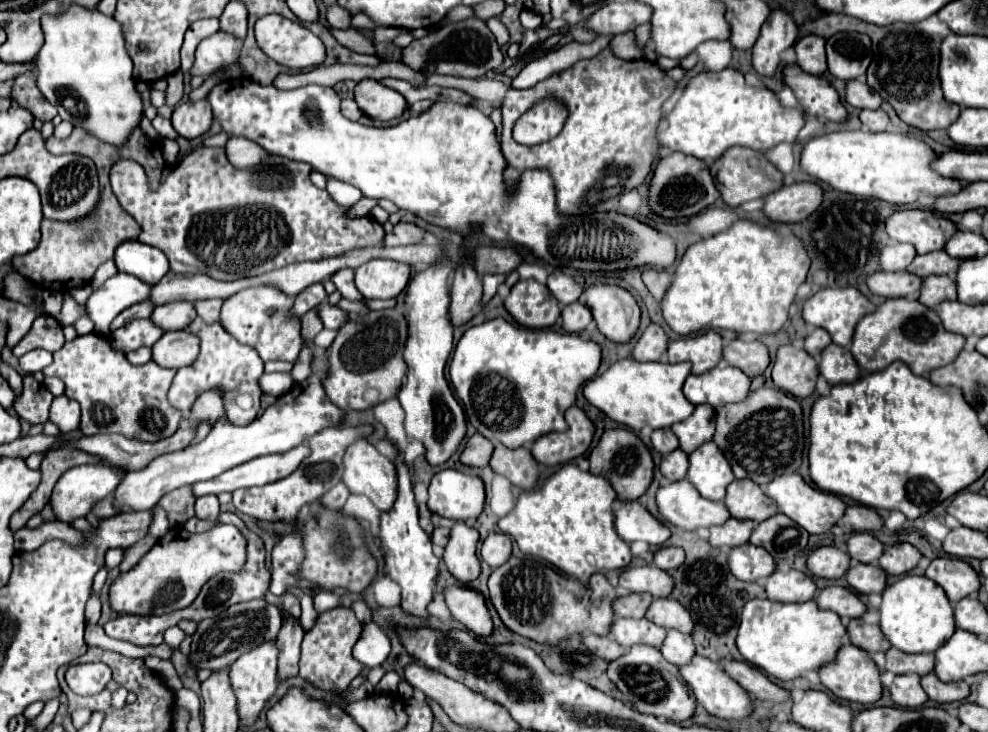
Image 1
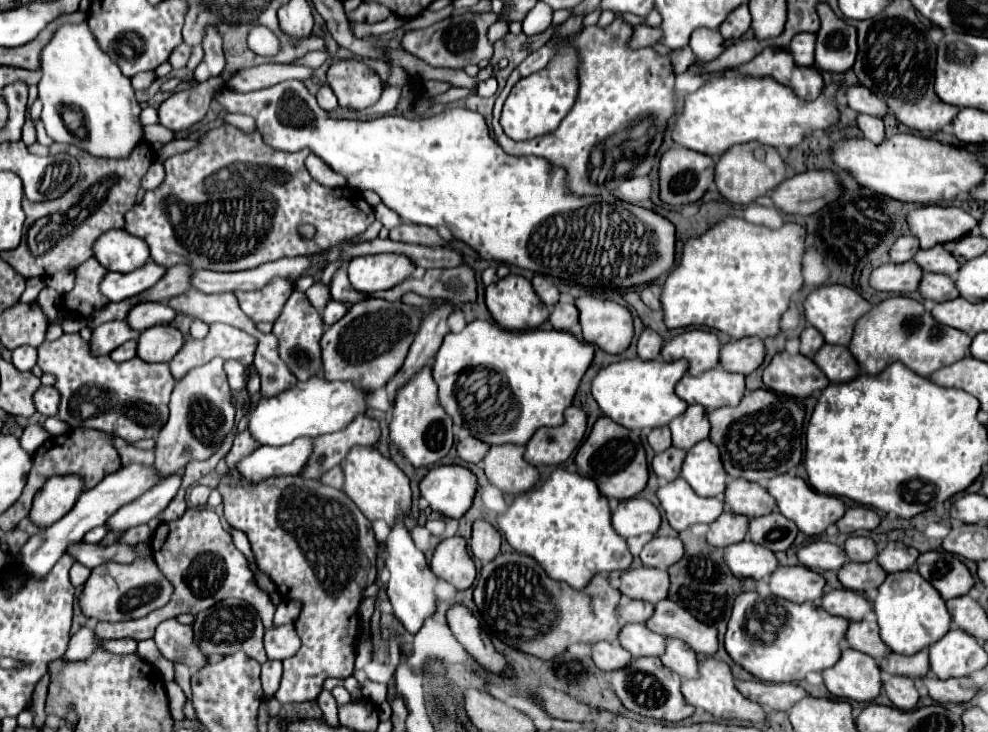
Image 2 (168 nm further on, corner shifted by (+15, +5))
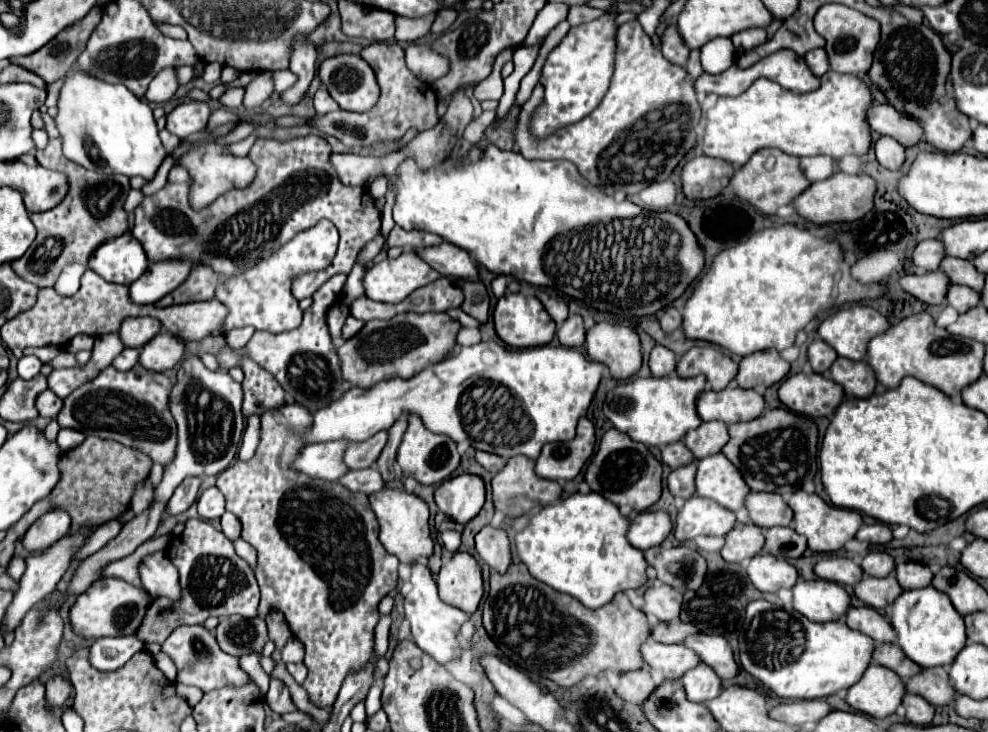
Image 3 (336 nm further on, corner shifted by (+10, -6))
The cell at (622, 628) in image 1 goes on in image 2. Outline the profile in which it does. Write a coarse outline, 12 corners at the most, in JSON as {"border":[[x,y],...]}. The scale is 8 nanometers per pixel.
{"border":[[625,623],[617,635],[633,657],[659,657],[665,637]]}

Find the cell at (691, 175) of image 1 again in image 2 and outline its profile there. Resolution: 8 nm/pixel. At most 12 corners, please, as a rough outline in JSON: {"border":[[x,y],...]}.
{"border":[[685,147],[659,163],[659,199],[699,201],[713,183],[711,157]]}

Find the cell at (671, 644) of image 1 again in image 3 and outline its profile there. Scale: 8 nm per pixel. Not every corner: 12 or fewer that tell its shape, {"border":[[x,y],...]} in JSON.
{"border":[[704,662],[682,676],[690,702],[722,692],[722,680]]}

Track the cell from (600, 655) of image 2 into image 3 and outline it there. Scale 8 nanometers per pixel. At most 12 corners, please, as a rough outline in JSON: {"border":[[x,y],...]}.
{"border":[[648,670],[620,676],[618,696],[642,706],[656,684]]}

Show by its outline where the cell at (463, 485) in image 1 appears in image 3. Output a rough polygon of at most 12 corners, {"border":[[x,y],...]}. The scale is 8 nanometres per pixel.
{"border":[[476,474],[446,480],[434,500],[450,520],[466,524],[484,506]]}

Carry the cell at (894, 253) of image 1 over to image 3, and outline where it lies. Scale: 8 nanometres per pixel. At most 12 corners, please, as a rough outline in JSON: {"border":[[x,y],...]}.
{"border":[[924,240],[914,250],[914,266],[938,270],[946,248],[942,240]]}

